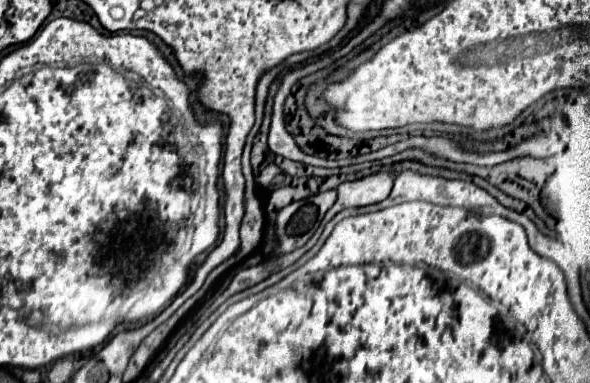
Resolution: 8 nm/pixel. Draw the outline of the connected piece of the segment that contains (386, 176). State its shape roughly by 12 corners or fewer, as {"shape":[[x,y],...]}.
{"shape":[[377,172],[339,184],[331,220],[343,208],[385,200],[395,172]]}

